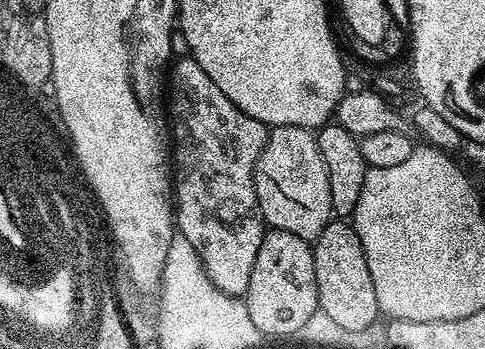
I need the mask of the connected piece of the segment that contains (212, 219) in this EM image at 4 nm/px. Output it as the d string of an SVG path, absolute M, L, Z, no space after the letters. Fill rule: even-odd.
M191 56L178 57L168 71L167 114L171 119L176 229L195 248L211 284L225 294L243 296L267 229L257 208L253 173L270 127L239 112Z

